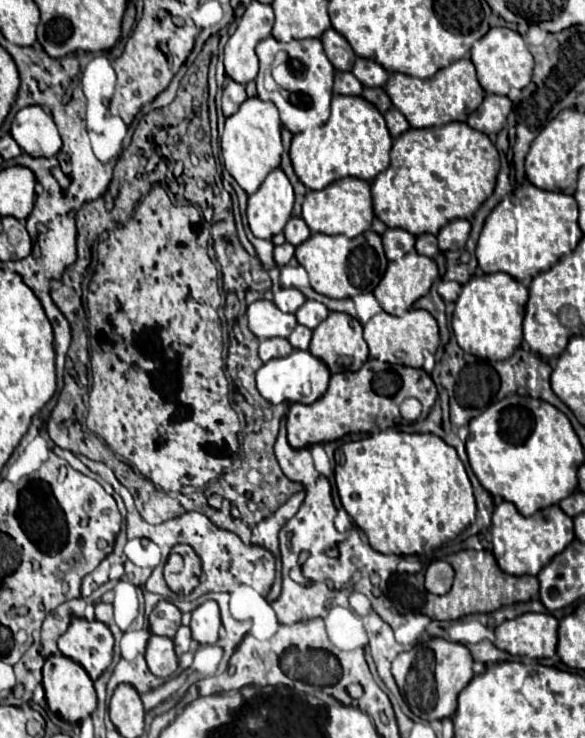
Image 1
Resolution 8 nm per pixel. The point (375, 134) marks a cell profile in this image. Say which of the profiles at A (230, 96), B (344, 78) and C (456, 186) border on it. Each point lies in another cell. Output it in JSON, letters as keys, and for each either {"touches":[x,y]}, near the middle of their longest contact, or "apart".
{"A":"apart","B":{"touches":[346,94]},"C":{"touches":[389,160]}}

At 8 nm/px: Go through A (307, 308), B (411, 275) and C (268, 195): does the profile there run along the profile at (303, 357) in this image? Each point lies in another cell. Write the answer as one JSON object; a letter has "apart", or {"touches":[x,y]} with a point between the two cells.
{"A":"apart","B":"apart","C":"apart"}

